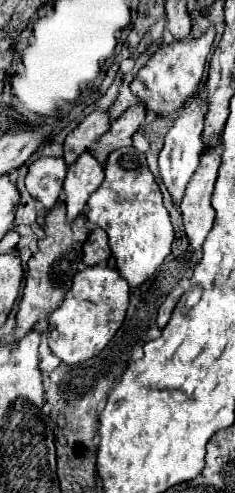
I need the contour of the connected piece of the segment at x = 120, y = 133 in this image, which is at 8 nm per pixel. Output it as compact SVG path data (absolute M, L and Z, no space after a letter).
M142 104L128 108L118 120L112 122L110 130L106 134L102 134L98 138L98 144L94 144L94 148L90 148L88 152L94 154L94 158L100 160L100 164L104 164L110 152L118 150L120 146L132 144L132 134L138 130L138 126L144 122L144 118L146 118L146 108Z

